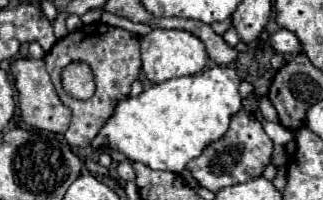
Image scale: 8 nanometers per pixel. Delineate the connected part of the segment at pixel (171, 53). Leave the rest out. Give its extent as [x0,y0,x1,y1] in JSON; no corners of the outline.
[141,29,207,83]

